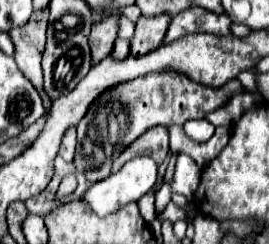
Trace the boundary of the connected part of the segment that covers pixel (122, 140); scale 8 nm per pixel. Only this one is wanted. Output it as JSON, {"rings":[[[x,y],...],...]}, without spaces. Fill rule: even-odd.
{"rings":[[[152,72],[150,76],[138,76],[138,80],[118,84],[118,88],[102,92],[102,96],[90,104],[86,116],[78,122],[74,166],[90,182],[98,182],[110,174],[112,162],[148,128],[174,124],[182,126],[186,120],[204,118],[242,90],[240,80],[236,78],[228,80],[222,88],[218,88],[218,92],[214,92],[214,88],[202,88],[202,84],[194,84],[194,80],[188,76],[178,76],[176,72]]]}

